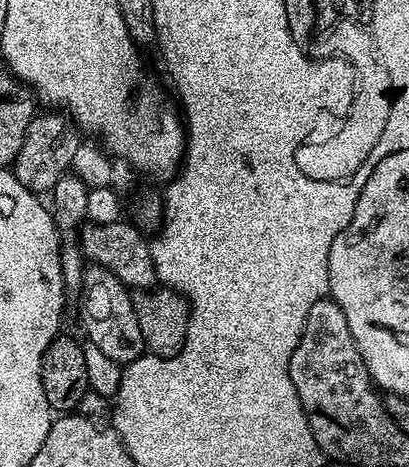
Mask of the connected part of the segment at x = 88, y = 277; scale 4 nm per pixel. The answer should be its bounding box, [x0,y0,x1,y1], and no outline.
[79,264,145,366]

